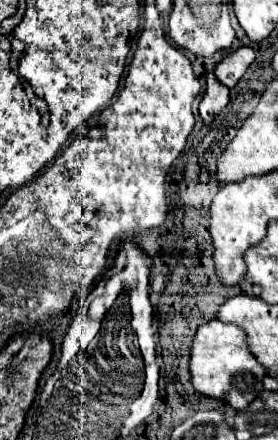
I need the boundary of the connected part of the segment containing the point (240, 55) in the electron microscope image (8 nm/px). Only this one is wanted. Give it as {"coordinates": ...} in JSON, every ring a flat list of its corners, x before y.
{"coordinates":[[239,47,235,53,227,55,215,69,215,77,229,89,233,89,239,79,245,75,249,65,255,59,255,51,251,47]]}

